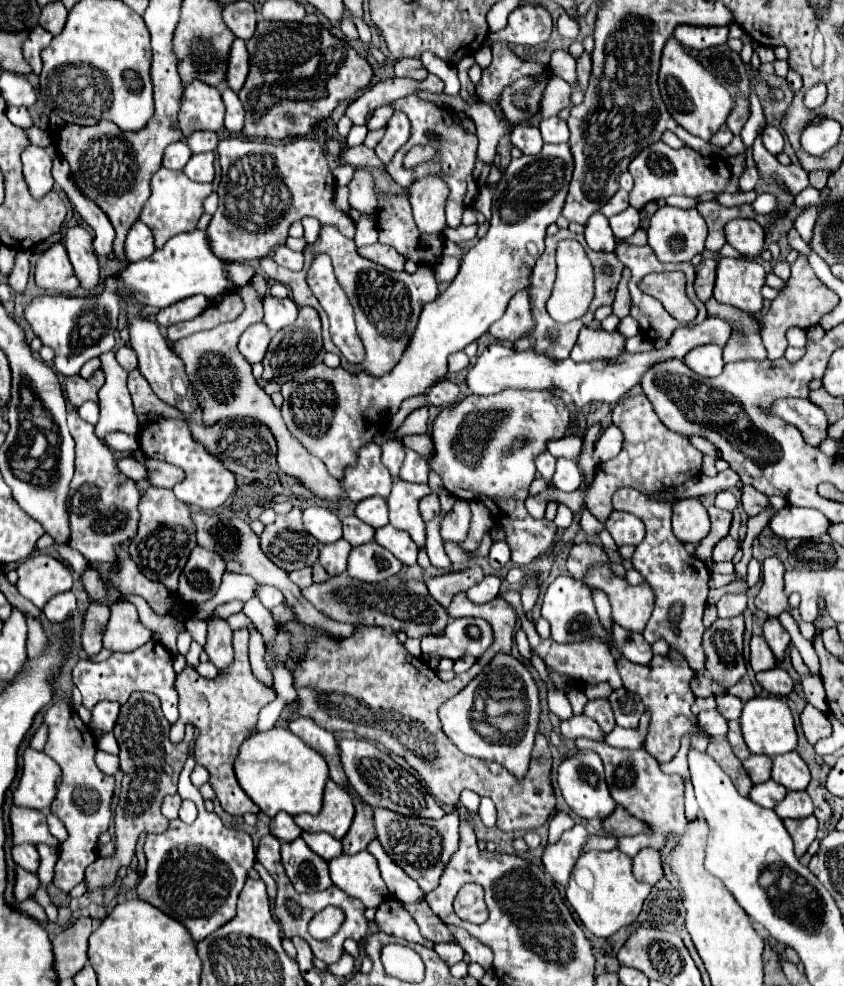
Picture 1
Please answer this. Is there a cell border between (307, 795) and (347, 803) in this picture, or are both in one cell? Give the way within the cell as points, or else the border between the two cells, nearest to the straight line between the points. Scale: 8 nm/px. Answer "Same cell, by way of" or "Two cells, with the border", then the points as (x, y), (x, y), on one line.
Two cells, with the border (304, 831), (297, 826), (294, 817), (302, 813), (315, 815), (321, 811), (324, 789), (330, 779)

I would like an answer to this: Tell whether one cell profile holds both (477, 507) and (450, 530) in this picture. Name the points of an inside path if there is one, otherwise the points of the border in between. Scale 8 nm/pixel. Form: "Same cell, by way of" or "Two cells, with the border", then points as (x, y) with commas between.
Two cells, with the border (458, 543), (460, 541), (463, 541), (467, 537), (470, 528), (470, 521), (472, 518), (470, 503)

